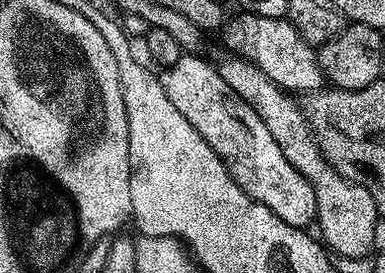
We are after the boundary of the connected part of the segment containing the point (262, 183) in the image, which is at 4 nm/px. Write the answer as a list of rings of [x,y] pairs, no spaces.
[[[181,56],[159,75],[170,104],[174,104],[174,108],[190,120],[198,136],[214,148],[244,194],[249,194],[258,204],[266,204],[266,208],[270,208],[278,220],[286,220],[286,224],[311,227],[316,220],[316,201],[310,180],[306,180],[306,176],[282,156],[282,148],[278,148],[266,124],[258,120],[258,112],[254,112],[254,108],[250,108],[250,104],[226,84],[226,80],[222,80],[219,69],[206,59],[196,57],[200,56]]]

